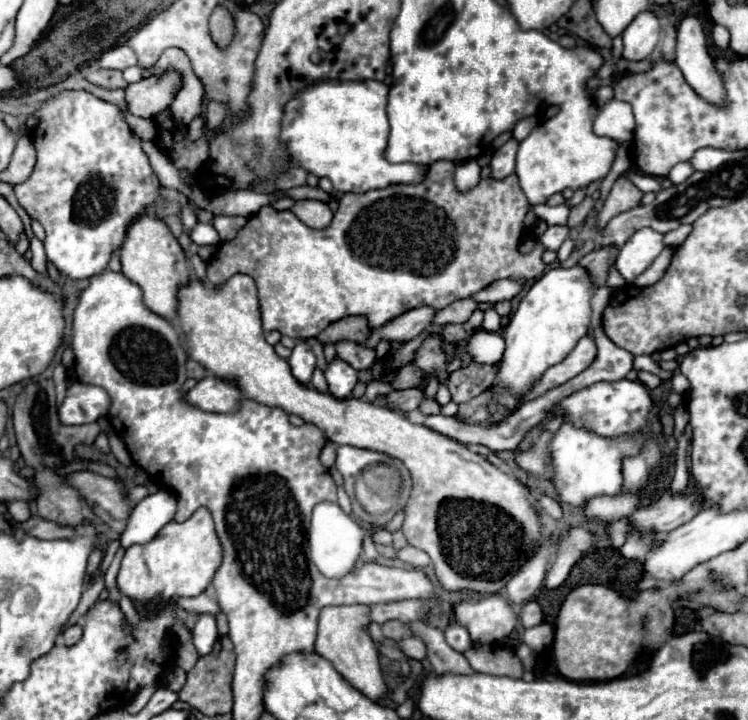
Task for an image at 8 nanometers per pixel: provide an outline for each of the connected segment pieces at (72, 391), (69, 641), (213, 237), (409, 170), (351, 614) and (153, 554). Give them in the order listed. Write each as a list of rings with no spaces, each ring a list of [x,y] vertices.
[[[73,382],[67,390],[63,404],[59,406],[59,422],[67,426],[89,424],[95,422],[99,416],[105,416],[107,408],[109,396],[103,388]]]
[[[71,626],[71,628],[67,628],[63,632],[63,642],[67,646],[73,646],[73,644],[77,644],[81,640],[81,636],[83,636],[83,628],[81,626]]]
[[[197,224],[195,226],[195,230],[191,232],[191,240],[195,242],[195,244],[199,244],[199,246],[217,246],[219,244],[219,234],[217,234],[217,230],[213,228],[213,226],[209,226],[209,224]]]
[[[327,80],[305,88],[295,100],[285,106],[281,140],[287,142],[291,160],[295,160],[301,168],[315,174],[317,178],[327,176],[335,190],[339,192],[369,192],[377,188],[387,188],[391,184],[419,184],[425,178],[425,172],[419,164],[391,164],[385,158],[389,124],[387,124],[387,96],[389,88],[383,82],[367,80],[357,84],[345,84],[337,80]]]
[[[361,604],[355,606],[329,606],[321,610],[319,616],[319,630],[317,630],[317,642],[315,642],[315,652],[329,660],[333,668],[353,686],[357,688],[363,696],[369,700],[377,702],[387,696],[387,686],[381,676],[381,666],[379,666],[379,654],[377,648],[367,634],[369,626],[369,616],[365,616],[365,608]]]
[[[199,508],[181,524],[169,522],[151,542],[127,548],[117,574],[117,588],[121,596],[127,596],[139,610],[153,612],[173,598],[201,594],[211,582],[217,564],[221,564],[221,544],[209,512]]]

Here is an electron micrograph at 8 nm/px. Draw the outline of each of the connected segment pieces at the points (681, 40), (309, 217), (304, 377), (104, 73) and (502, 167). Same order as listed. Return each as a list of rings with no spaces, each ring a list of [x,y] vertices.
[[[689,16],[679,24],[677,30],[677,52],[675,52],[675,64],[679,66],[679,70],[683,72],[687,84],[709,104],[717,106],[717,108],[725,108],[727,106],[727,90],[725,84],[711,60],[711,56],[707,54],[707,40],[703,34],[703,26],[699,22],[699,18]]]
[[[297,200],[291,212],[309,228],[327,228],[333,220],[333,212],[327,202],[319,200]]]
[[[299,342],[295,348],[293,348],[293,354],[291,358],[287,360],[289,366],[291,366],[291,372],[293,376],[303,384],[307,386],[311,382],[311,376],[313,376],[313,370],[315,370],[315,356],[311,352],[311,348],[305,344],[305,342]]]
[[[93,70],[93,72],[87,72],[85,78],[91,84],[107,88],[107,90],[127,88],[127,82],[125,82],[125,78],[123,78],[123,74],[119,70]]]
[[[511,138],[509,142],[505,142],[491,160],[491,178],[505,178],[509,174],[515,172],[515,154],[517,154],[517,146],[519,142],[515,138]]]

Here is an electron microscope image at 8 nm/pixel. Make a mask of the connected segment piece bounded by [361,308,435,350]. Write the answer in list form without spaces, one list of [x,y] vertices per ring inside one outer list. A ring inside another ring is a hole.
[[[415,308],[415,310],[409,310],[401,316],[397,316],[393,322],[381,326],[381,328],[375,328],[371,332],[371,336],[361,342],[365,348],[371,348],[375,350],[379,342],[409,342],[413,338],[417,338],[429,324],[431,324],[431,318],[435,316],[433,308]]]

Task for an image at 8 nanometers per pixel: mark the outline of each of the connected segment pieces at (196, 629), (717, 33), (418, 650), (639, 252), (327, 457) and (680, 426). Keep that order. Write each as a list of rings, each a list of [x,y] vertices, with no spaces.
[[[201,614],[197,618],[197,624],[193,626],[193,644],[199,652],[199,656],[205,656],[213,650],[213,644],[217,640],[217,620],[213,614]]]
[[[715,26],[713,32],[711,32],[711,36],[713,36],[713,42],[715,42],[719,48],[727,48],[727,46],[729,46],[729,32],[727,32],[727,28]]]
[[[407,636],[407,638],[401,638],[401,640],[395,640],[397,646],[403,650],[405,656],[409,658],[415,658],[415,660],[423,660],[425,658],[425,644],[421,644],[421,640],[413,638],[413,636]]]
[[[641,228],[641,232],[635,232],[619,250],[615,268],[627,284],[633,284],[635,278],[653,264],[663,248],[665,244],[659,232],[653,232],[651,228]]]
[[[327,442],[327,446],[323,448],[323,452],[321,452],[321,462],[327,466],[327,468],[331,468],[333,464],[335,464],[335,458],[337,458],[337,444],[335,442]]]
[[[681,404],[681,406],[673,412],[673,418],[675,418],[675,432],[673,432],[673,436],[675,436],[675,440],[679,440],[679,436],[683,434],[685,426],[687,426],[687,420],[689,420],[687,408]]]

